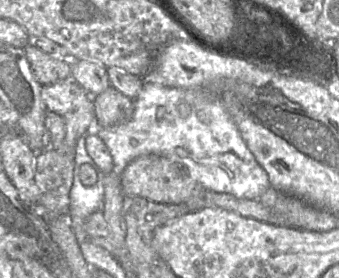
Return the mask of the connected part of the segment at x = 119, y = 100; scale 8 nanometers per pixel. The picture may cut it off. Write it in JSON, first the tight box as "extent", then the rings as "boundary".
{"extent":[93,86,133,126],"boundary":[[[113,86],[93,97],[95,101],[94,126],[113,126],[129,120],[133,115],[133,100]]]}

